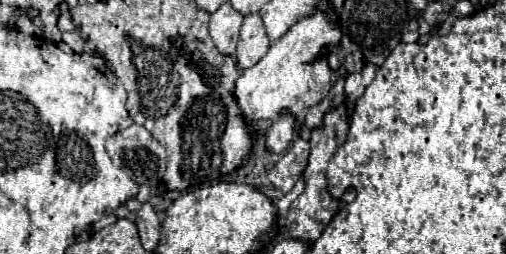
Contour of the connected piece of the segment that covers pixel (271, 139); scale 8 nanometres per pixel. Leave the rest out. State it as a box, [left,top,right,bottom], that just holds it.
[266,114,296,154]

